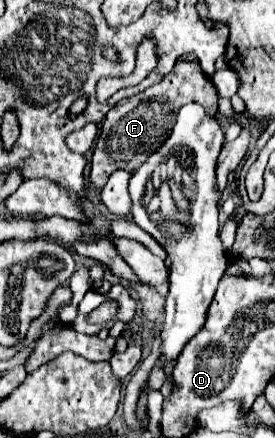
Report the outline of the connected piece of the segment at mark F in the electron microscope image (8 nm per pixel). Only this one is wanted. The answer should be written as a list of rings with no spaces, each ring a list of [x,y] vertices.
[[[177,61],[173,71],[163,81],[147,87],[145,91],[121,99],[105,117],[101,135],[97,139],[93,161],[91,161],[91,183],[97,191],[103,189],[109,175],[117,169],[131,171],[139,167],[159,145],[167,139],[175,125],[177,111],[187,103],[201,103],[209,115],[217,113],[217,89],[207,75],[203,75],[199,63]]]

